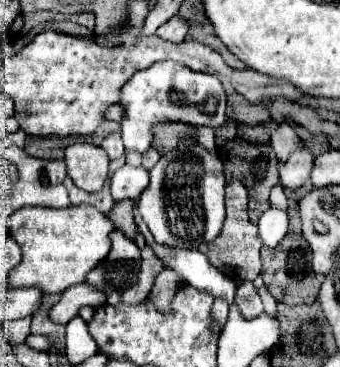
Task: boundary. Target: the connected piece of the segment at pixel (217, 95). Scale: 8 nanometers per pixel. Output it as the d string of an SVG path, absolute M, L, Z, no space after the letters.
M160 61L154 63L148 69L136 71L132 79L122 87L120 91L120 107L124 109L124 115L120 119L120 129L122 129L122 141L126 149L136 149L144 153L152 145L152 129L156 125L164 123L190 123L190 125L206 125L206 127L220 127L226 121L226 93L222 89L222 83L208 75L208 73L194 73L192 69L176 63L176 61Z

